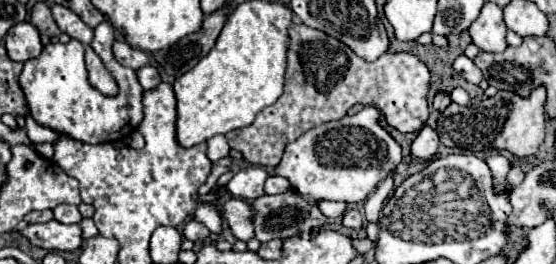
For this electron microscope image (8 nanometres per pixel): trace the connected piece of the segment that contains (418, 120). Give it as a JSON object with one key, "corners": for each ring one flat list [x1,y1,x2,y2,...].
{"corners":[[293,23,289,37,291,45,287,51,283,95,277,103,259,111,249,127,225,135,231,149,237,149,245,161,261,167,279,165,287,143,295,141,311,127,345,117,357,103,377,107,385,121,401,133,419,131,429,119,427,93,431,75,427,65,413,53,385,53,377,61,367,63,341,41,303,23]]}

